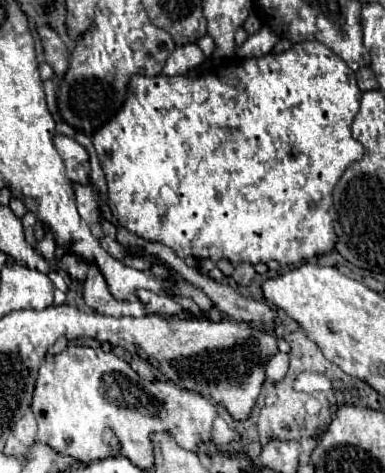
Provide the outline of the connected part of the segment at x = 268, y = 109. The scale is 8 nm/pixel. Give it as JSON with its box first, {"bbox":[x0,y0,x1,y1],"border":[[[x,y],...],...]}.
{"bbox":[93,41,363,265],"border":[[[319,41],[297,43],[289,51],[283,51],[279,55],[269,53],[263,57],[231,61],[221,65],[217,73],[209,73],[199,79],[191,79],[185,75],[177,75],[177,77],[133,75],[127,85],[127,99],[123,107],[93,135],[93,145],[97,149],[101,165],[105,161],[109,209],[121,227],[139,235],[141,239],[171,247],[181,259],[189,255],[197,259],[209,257],[213,261],[229,259],[233,265],[239,265],[243,261],[257,265],[275,259],[281,265],[299,265],[303,261],[313,259],[315,255],[327,253],[337,243],[337,235],[333,231],[333,213],[331,213],[333,187],[337,185],[343,171],[351,163],[355,163],[355,159],[363,157],[363,145],[351,135],[351,123],[359,111],[361,95],[363,93],[357,87],[355,73],[345,65],[345,61],[339,55],[335,55],[329,47],[325,47]]]}

